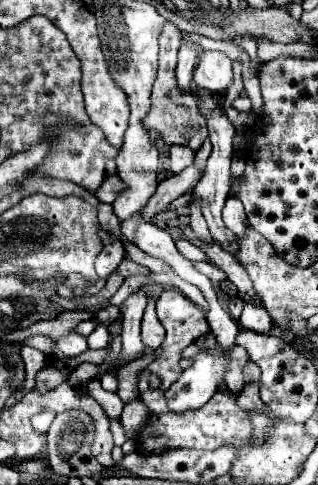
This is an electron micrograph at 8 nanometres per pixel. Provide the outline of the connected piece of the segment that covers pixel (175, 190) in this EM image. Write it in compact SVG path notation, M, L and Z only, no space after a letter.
M189 166L183 172L161 180L157 186L157 192L153 194L153 198L149 200L145 210L141 210L143 220L149 222L151 216L155 216L157 212L163 212L173 200L177 200L183 194L193 192L193 188L201 180L201 176L203 176L203 172L199 172L195 166Z

